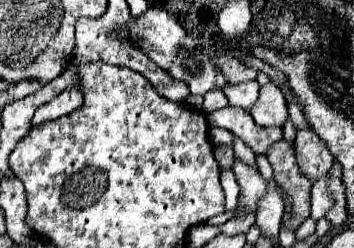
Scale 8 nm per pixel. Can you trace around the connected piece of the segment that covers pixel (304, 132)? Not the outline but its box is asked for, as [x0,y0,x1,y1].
[295,129,335,181]

